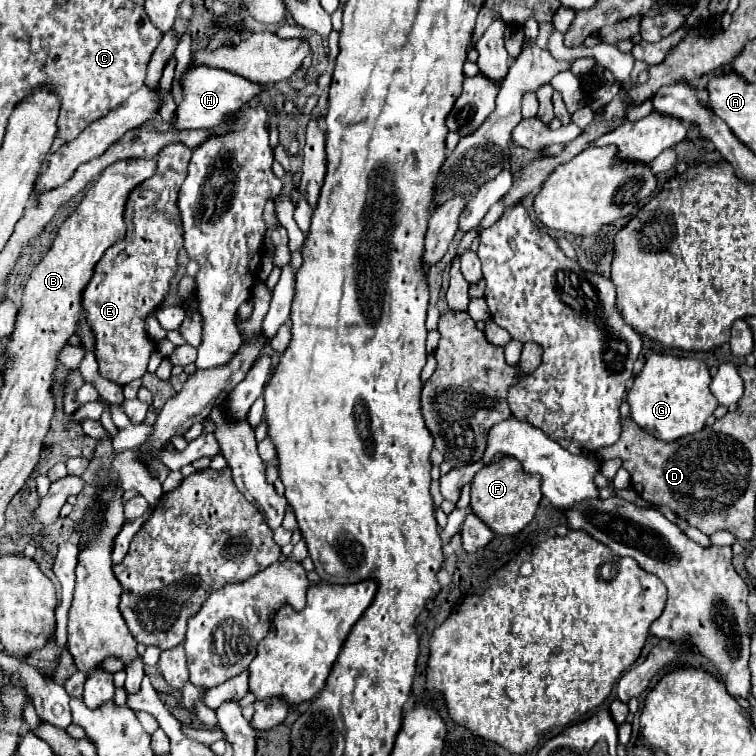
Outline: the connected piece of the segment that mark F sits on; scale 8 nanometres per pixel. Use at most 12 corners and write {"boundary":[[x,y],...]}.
{"boundary":[[509,456],[471,482],[473,512],[499,536],[521,532],[543,494]]}

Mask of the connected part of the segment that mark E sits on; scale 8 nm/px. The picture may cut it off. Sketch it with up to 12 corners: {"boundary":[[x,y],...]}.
{"boundary":[[191,150],[157,158],[137,186],[127,236],[83,290],[99,374],[141,378],[157,344],[145,318],[183,248],[177,192]]}

